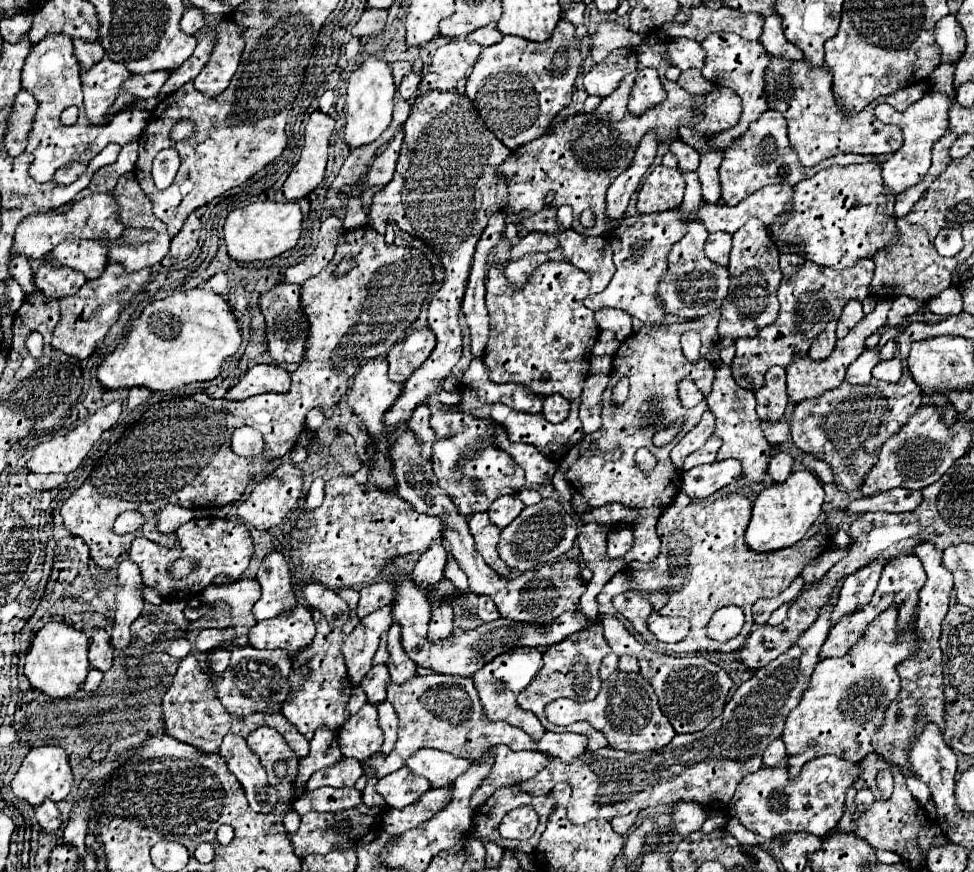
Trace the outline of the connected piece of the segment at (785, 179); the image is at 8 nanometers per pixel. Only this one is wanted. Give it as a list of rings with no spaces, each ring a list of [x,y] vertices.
[[[767,110],[763,112],[751,126],[749,130],[743,134],[743,138],[735,140],[725,152],[723,152],[723,162],[719,168],[719,182],[721,182],[721,194],[723,194],[723,202],[729,206],[739,204],[743,198],[747,198],[749,194],[761,190],[767,184],[789,184],[795,186],[797,182],[811,178],[815,172],[819,172],[821,168],[829,168],[833,164],[839,166],[849,166],[849,164],[857,164],[857,162],[873,162],[873,156],[861,156],[861,154],[837,154],[831,156],[823,162],[819,162],[813,168],[805,168],[795,150],[791,150],[789,138],[787,138],[787,122],[785,118],[775,112],[775,110]]]

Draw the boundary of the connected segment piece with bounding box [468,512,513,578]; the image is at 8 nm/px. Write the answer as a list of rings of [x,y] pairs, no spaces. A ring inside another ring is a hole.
[[[485,512],[473,514],[469,518],[468,526],[473,538],[475,538],[475,548],[485,558],[485,562],[501,578],[509,578],[513,570],[499,558],[499,552],[497,552],[497,540],[499,540],[499,534],[501,534],[499,528],[495,524],[491,524],[491,520],[489,520],[489,516]]]

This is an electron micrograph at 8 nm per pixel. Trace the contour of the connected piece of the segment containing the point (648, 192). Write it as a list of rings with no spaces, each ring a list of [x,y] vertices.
[[[659,164],[643,182],[639,190],[637,210],[639,214],[655,214],[663,210],[675,210],[683,200],[685,180],[677,168],[665,168]]]

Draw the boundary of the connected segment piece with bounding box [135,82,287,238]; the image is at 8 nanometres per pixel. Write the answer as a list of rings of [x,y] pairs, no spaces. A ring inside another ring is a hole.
[[[193,82],[181,86],[175,94],[167,94],[157,108],[151,112],[147,128],[139,138],[139,160],[135,164],[135,180],[149,194],[155,206],[155,216],[165,222],[169,228],[169,236],[173,238],[185,218],[199,206],[211,202],[215,196],[231,190],[243,182],[247,182],[253,174],[257,174],[263,166],[275,160],[287,146],[285,136],[285,118],[287,110],[275,110],[275,114],[263,114],[263,118],[255,118],[255,122],[235,122],[231,114],[219,114],[227,102],[223,98],[205,96],[195,90]],[[179,118],[191,118],[199,130],[189,140],[171,142],[169,130]],[[163,148],[175,148],[181,156],[181,168],[175,176],[175,182],[167,190],[157,190],[151,178],[151,162]]]

